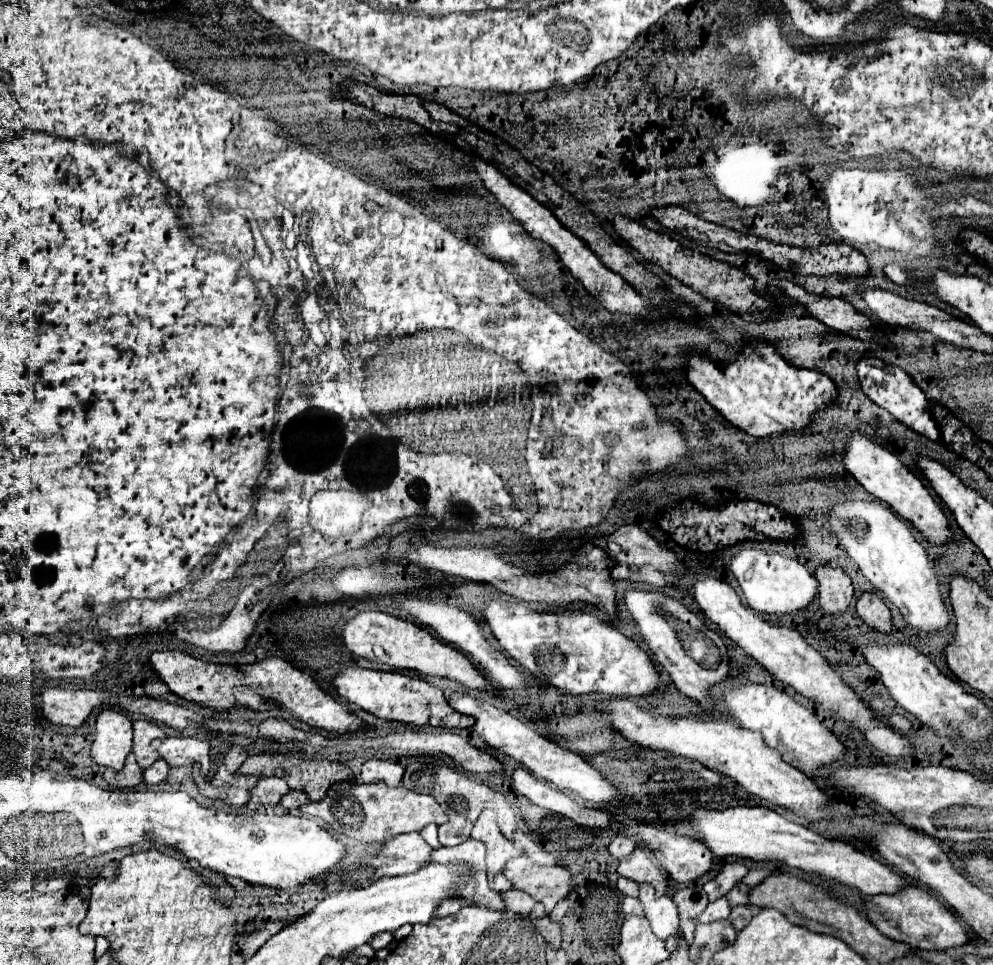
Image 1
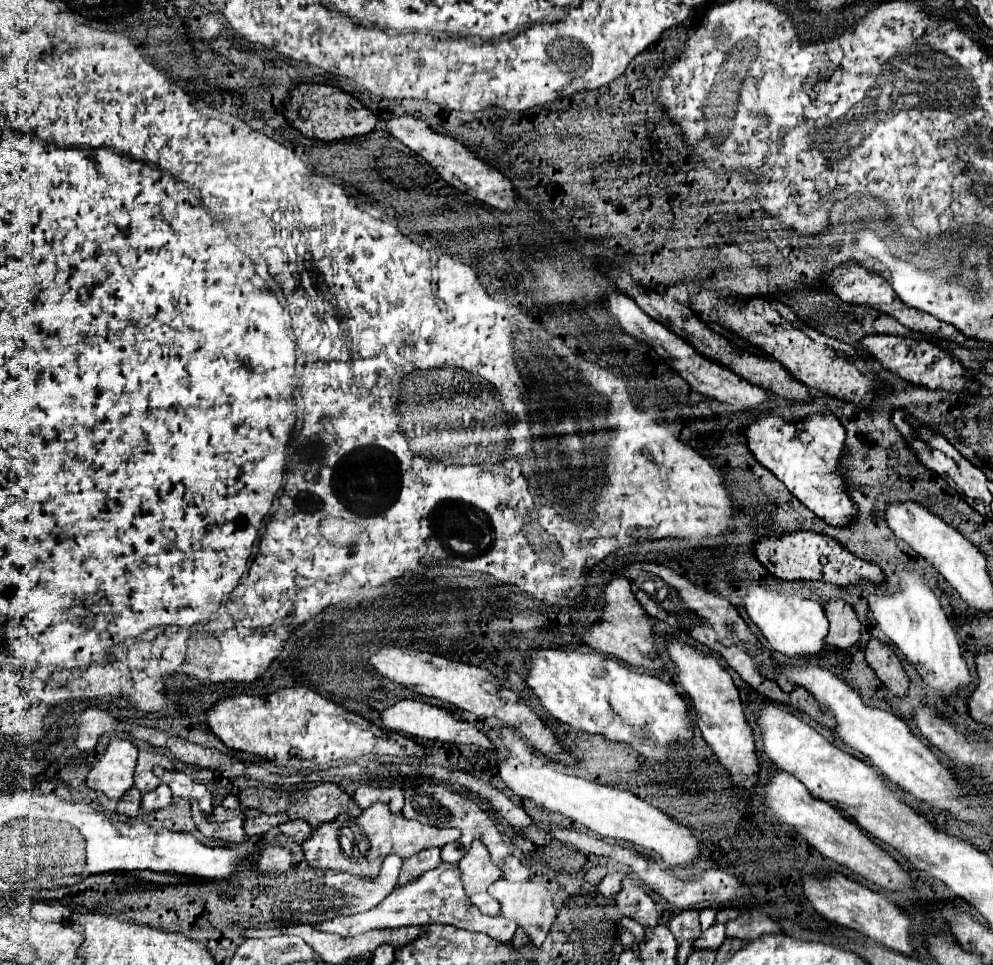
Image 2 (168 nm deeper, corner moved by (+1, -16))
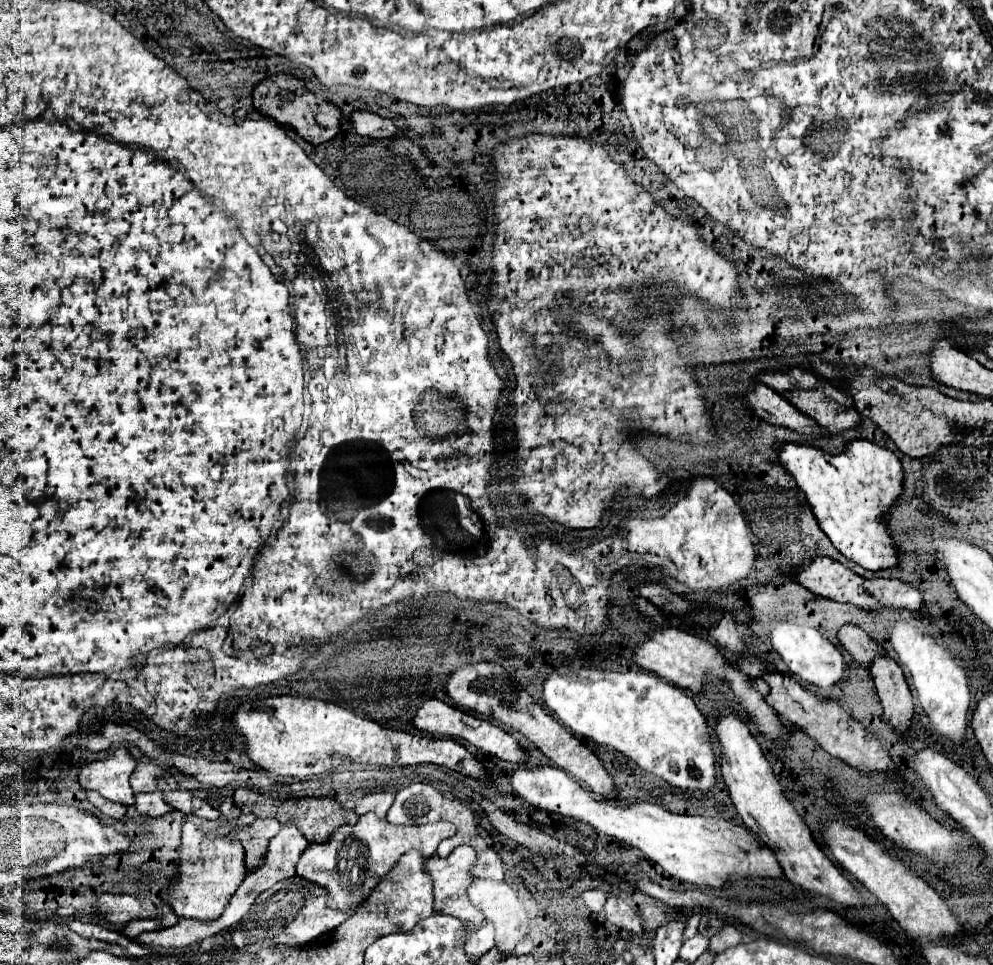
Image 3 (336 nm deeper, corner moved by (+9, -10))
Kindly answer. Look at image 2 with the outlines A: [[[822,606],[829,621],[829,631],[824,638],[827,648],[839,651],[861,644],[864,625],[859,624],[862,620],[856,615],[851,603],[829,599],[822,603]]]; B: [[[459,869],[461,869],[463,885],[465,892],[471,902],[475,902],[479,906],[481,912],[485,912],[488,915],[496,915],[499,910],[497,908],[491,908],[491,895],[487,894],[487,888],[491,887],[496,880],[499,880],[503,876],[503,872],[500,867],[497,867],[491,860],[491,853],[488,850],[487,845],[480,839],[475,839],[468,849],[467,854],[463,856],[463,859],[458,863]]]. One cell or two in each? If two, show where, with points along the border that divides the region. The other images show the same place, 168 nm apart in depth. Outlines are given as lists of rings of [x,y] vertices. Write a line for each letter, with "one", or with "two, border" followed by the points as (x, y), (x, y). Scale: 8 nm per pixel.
A: one
B: one

